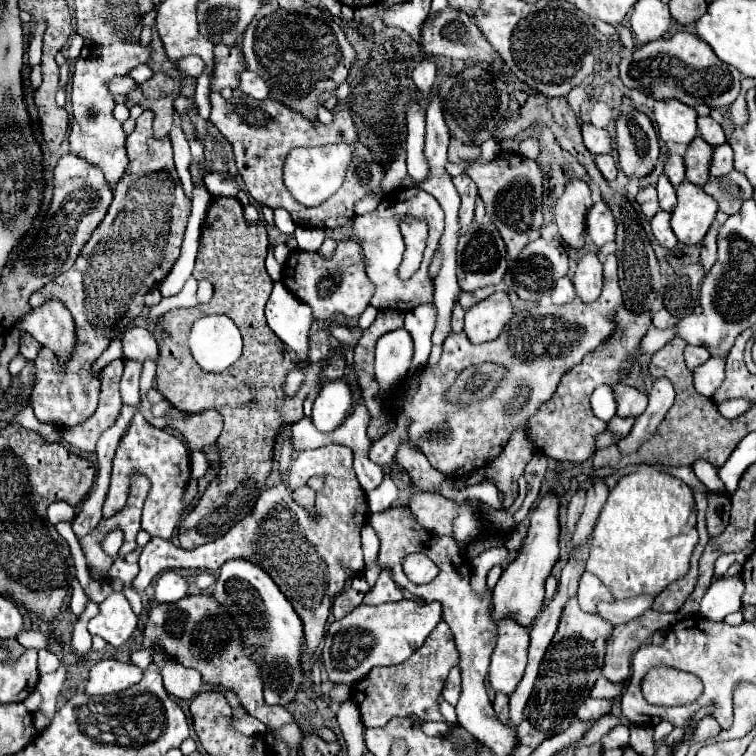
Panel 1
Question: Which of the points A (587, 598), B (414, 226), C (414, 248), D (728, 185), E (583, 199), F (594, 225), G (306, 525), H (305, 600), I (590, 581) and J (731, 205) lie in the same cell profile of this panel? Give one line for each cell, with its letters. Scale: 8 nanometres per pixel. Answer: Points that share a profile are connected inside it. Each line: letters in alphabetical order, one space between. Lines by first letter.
A I
B C
D J
E
F
G H

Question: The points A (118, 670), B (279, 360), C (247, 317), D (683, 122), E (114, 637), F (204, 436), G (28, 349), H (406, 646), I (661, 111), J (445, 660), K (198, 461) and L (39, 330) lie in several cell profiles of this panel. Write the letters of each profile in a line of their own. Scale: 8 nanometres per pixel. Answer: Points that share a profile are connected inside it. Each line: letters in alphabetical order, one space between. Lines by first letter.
A
B C
D I
E
F
G
H
J
K
L

